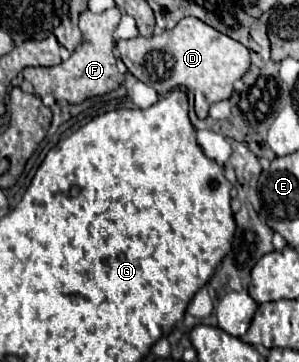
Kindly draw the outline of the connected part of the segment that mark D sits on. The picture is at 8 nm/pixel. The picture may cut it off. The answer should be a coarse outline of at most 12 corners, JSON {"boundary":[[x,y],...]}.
{"boundary":[[197,17],[117,41],[159,95],[185,87],[195,113],[229,99],[249,49]]}

